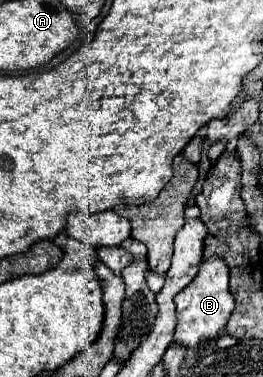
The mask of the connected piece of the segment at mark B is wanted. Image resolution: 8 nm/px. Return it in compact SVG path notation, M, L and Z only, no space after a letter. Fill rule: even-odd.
M205 258L193 282L175 296L177 328L175 344L185 348L199 348L201 342L213 340L225 330L227 320L235 308L233 294L229 292L229 268L223 258Z

